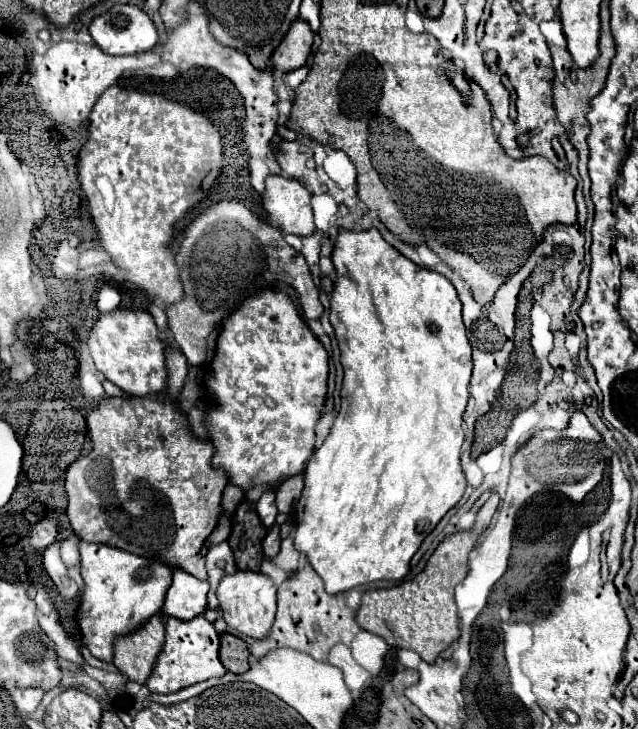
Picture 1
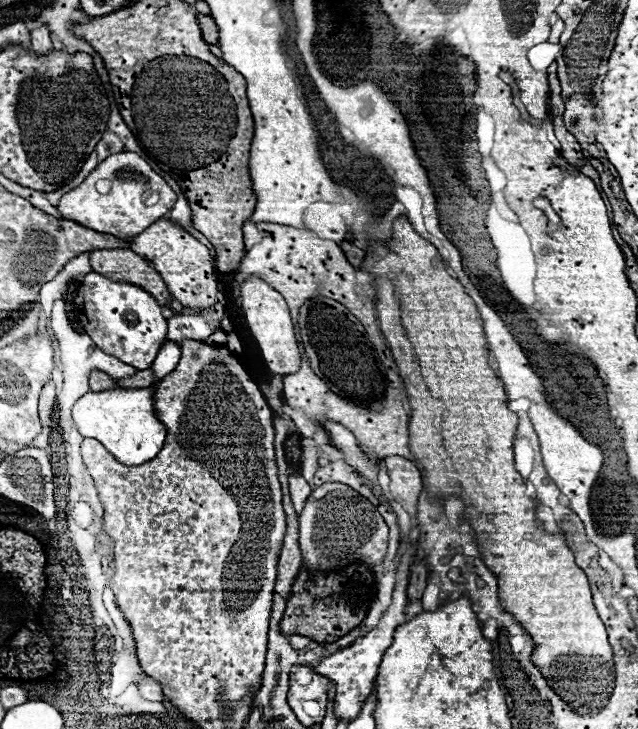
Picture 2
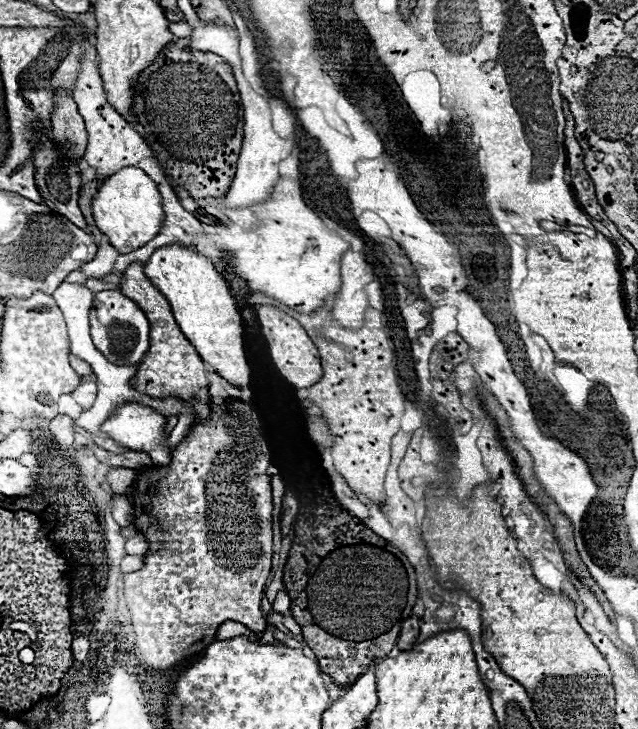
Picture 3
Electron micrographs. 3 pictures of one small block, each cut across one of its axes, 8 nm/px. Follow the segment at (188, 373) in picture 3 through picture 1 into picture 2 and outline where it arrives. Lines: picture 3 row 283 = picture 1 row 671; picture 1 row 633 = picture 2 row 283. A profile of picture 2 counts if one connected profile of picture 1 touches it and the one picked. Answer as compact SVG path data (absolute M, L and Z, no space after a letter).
M128 248L90 250L90 266L92 270L98 270L98 274L106 274L106 278L142 286L146 292L154 294L154 298L162 306L170 302L170 292L160 274L142 256L134 254Z

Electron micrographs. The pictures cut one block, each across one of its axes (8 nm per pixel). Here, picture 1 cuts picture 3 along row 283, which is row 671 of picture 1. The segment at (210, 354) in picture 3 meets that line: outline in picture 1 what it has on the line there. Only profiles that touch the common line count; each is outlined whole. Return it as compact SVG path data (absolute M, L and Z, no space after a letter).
M170 616L166 618L164 626L166 642L162 646L162 652L158 654L150 678L146 680L146 688L152 694L172 694L196 682L226 674L226 668L222 668L222 662L218 658L218 632L204 616L194 616L194 620L174 620Z

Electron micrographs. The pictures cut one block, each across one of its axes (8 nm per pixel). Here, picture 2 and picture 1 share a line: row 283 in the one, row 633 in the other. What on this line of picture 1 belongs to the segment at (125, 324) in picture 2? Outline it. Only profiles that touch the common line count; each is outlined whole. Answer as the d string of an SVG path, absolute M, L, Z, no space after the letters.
M80 542L80 560L82 578L86 582L84 598L78 610L82 638L94 658L112 662L114 638L136 630L154 612L162 610L166 590L172 584L174 568L170 568L170 564L162 564L162 560L148 560L134 556L132 552L122 552L120 548L110 548L108 544L90 542Z

